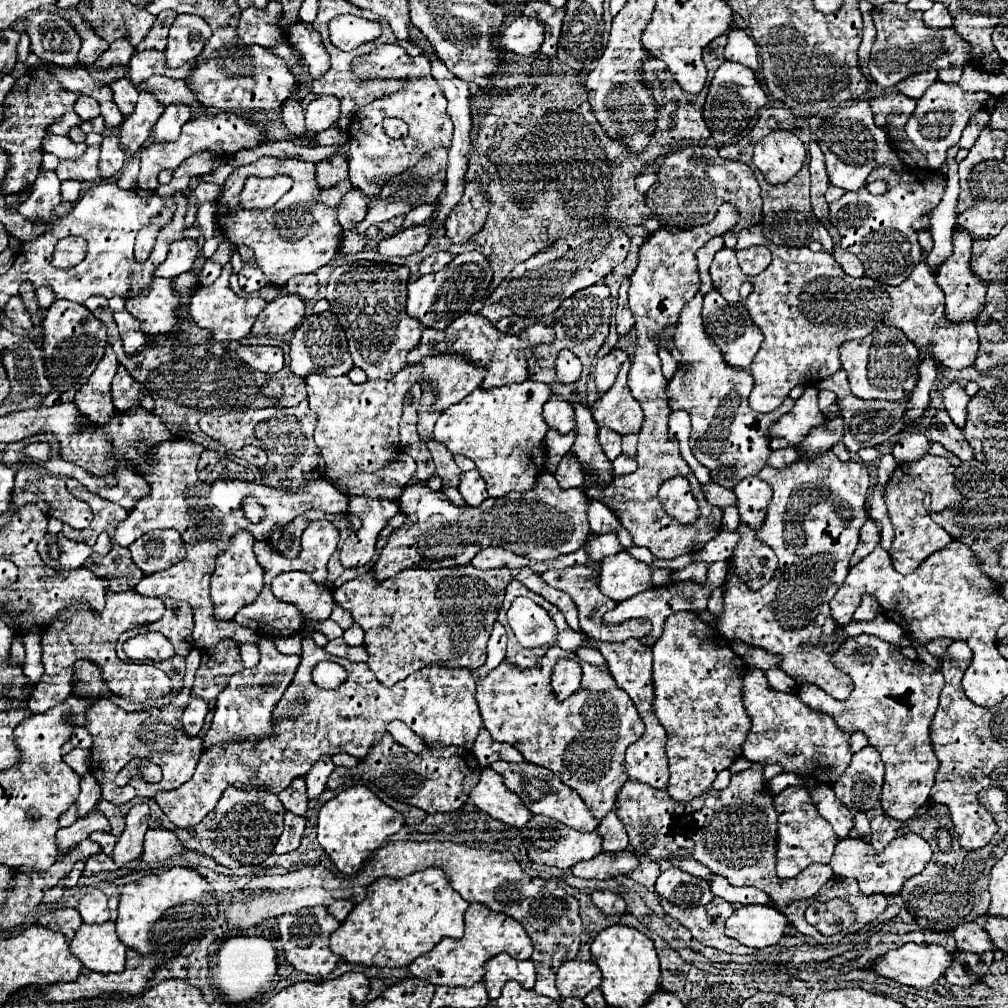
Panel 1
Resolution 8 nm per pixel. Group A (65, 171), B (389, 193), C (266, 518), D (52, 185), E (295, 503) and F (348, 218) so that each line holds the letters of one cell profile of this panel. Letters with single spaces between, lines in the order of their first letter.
A
B
C E
D
F

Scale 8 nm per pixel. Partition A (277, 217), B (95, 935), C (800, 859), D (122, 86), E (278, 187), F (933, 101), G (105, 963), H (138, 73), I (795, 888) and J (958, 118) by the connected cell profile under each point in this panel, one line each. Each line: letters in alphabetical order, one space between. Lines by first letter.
A
B G
C
D
E
F J
H
I

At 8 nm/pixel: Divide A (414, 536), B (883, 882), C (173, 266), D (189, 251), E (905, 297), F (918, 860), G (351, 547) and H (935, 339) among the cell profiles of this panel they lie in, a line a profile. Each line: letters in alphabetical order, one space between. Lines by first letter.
A
B F
C D
E H
G

